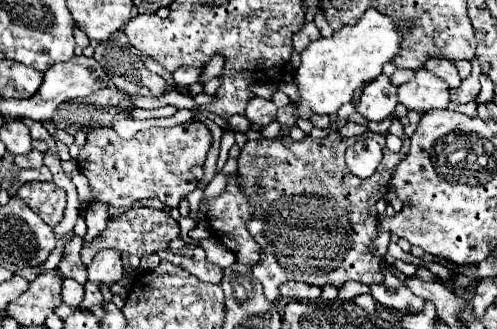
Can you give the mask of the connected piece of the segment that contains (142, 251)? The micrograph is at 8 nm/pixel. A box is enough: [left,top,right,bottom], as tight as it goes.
[80,207,179,267]

